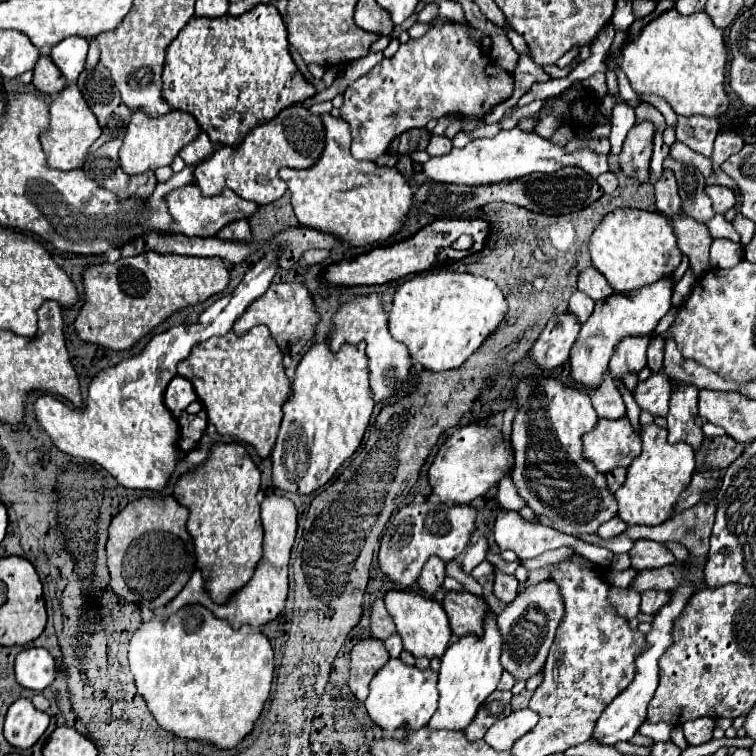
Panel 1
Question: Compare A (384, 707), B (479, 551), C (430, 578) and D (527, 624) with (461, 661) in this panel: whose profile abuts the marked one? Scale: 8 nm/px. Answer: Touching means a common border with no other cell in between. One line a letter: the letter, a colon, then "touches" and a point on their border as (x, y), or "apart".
A: touches (437, 700)
B: apart
C: apart
D: touches (502, 643)

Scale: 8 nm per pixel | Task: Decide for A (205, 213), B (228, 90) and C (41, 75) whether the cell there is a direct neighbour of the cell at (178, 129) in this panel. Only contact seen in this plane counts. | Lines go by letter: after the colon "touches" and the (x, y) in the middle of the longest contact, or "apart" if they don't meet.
A: apart
B: touches (188, 114)
C: apart

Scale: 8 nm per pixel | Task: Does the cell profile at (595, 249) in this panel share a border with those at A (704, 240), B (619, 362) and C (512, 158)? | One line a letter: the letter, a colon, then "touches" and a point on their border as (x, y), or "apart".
A: touches (674, 234)
B: apart
C: apart

